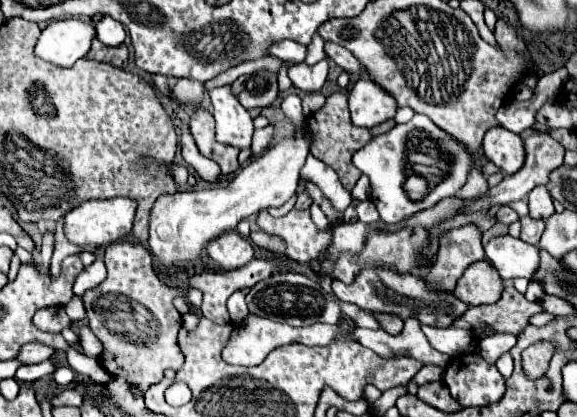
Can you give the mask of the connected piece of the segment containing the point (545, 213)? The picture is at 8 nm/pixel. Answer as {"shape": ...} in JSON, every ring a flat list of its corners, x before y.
{"shape":[[536,186,530,196,528,196,528,206,530,206,530,218,550,218,554,212,552,196,546,186]]}

